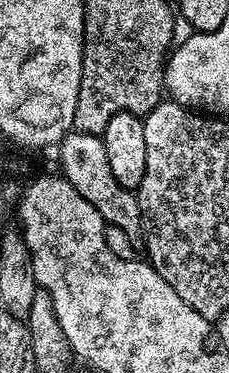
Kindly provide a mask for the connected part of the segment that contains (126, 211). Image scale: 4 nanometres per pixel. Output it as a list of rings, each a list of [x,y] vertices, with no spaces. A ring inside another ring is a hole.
[[[69,131],[59,142],[57,152],[59,152],[59,165],[63,168],[60,169],[61,176],[88,203],[93,203],[93,207],[97,207],[97,211],[108,225],[121,227],[121,231],[125,231],[125,235],[129,235],[133,239],[138,238],[143,224],[139,198],[132,190],[121,187],[121,183],[117,183],[117,178],[109,167],[109,155],[105,155],[105,143],[102,136]]]

